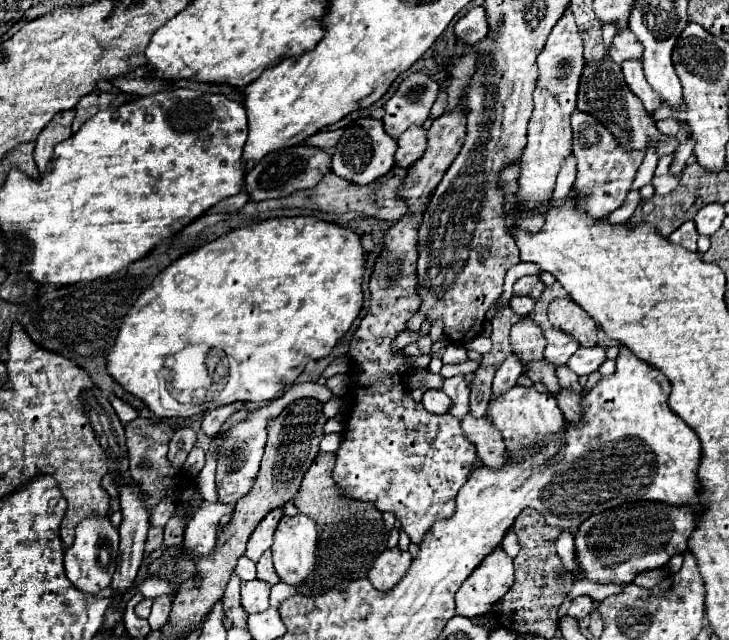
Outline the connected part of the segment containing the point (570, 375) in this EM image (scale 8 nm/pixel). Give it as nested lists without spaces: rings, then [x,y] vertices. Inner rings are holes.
[[[558,365],[556,367],[556,375],[558,375],[558,381],[560,381],[560,387],[562,389],[568,389],[568,391],[574,391],[578,395],[584,395],[584,387],[578,383],[578,375],[574,371],[570,371],[566,365]]]

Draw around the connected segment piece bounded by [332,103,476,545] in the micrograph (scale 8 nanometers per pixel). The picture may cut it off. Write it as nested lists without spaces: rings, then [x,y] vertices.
[[[458,103],[452,111],[444,111],[438,119],[432,121],[428,129],[428,145],[424,155],[410,167],[408,177],[404,179],[404,185],[400,187],[400,195],[410,205],[408,217],[400,219],[390,231],[384,235],[384,249],[380,257],[376,259],[374,273],[370,277],[370,295],[372,303],[368,309],[368,315],[362,319],[360,327],[354,333],[354,339],[350,341],[350,359],[358,367],[358,377],[350,383],[350,395],[354,397],[354,405],[346,417],[346,429],[340,449],[336,451],[336,467],[332,471],[334,481],[344,491],[344,495],[360,501],[374,503],[380,511],[392,511],[398,521],[402,523],[404,533],[410,537],[412,543],[422,543],[426,533],[432,529],[436,521],[450,519],[456,509],[456,495],[462,489],[462,485],[468,481],[468,475],[476,461],[476,447],[466,439],[462,433],[460,421],[456,417],[436,417],[428,413],[422,405],[414,403],[404,379],[410,373],[410,357],[402,355],[402,351],[392,351],[390,341],[404,329],[404,323],[418,311],[420,299],[416,295],[416,243],[418,243],[418,227],[422,221],[422,211],[428,203],[430,193],[440,183],[444,171],[450,167],[450,163],[456,159],[456,155],[462,149],[466,137],[466,109],[462,103]]]

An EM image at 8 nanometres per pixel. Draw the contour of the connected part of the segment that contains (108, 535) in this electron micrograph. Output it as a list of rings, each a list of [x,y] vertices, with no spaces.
[[[88,515],[88,519],[76,525],[76,539],[72,547],[64,551],[66,577],[72,581],[76,589],[96,593],[110,585],[112,573],[116,569],[116,557],[118,557],[118,527],[112,525],[108,515]]]

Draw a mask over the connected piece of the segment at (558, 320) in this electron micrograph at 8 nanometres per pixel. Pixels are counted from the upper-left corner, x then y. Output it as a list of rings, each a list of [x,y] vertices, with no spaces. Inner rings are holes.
[[[554,299],[548,307],[548,319],[556,329],[572,335],[584,347],[597,345],[598,327],[594,319],[574,301]]]

